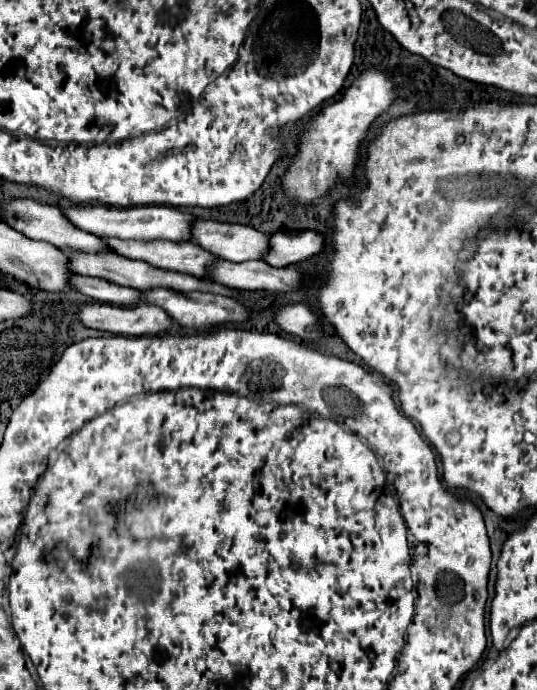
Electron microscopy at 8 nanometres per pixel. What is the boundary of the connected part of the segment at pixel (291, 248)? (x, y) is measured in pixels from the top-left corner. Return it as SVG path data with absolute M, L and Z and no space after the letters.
M279 230L269 236L269 252L265 262L269 266L285 268L289 264L311 258L323 250L323 238L315 232L297 232L297 230Z

